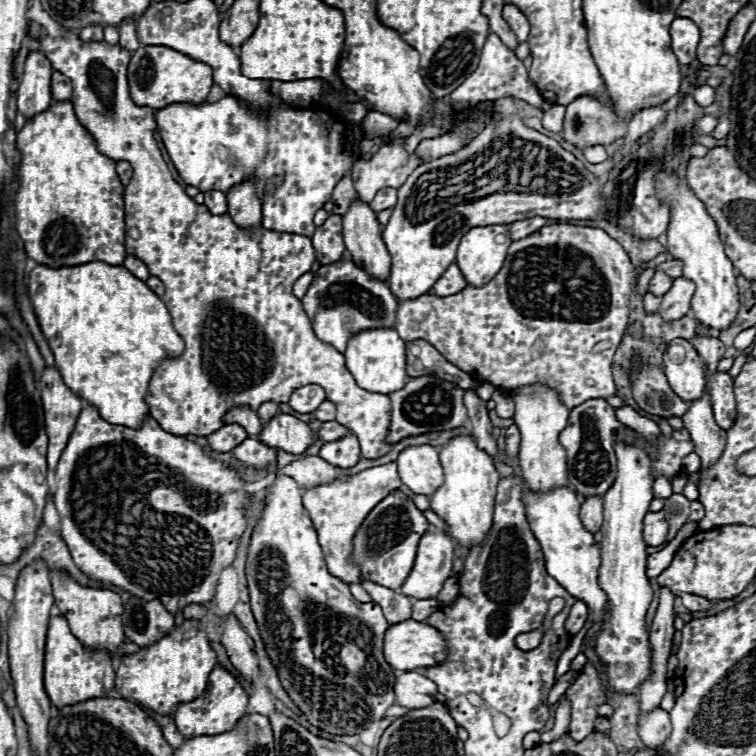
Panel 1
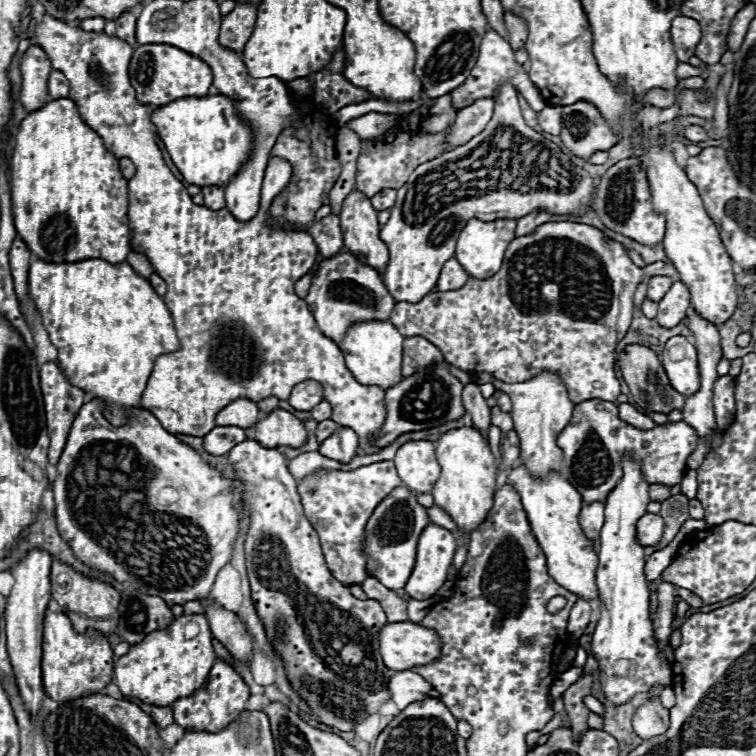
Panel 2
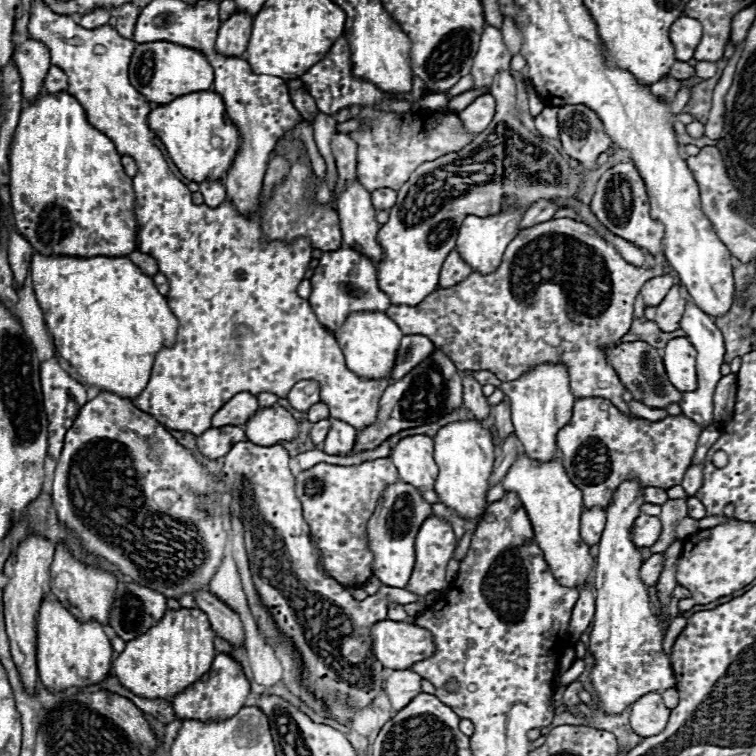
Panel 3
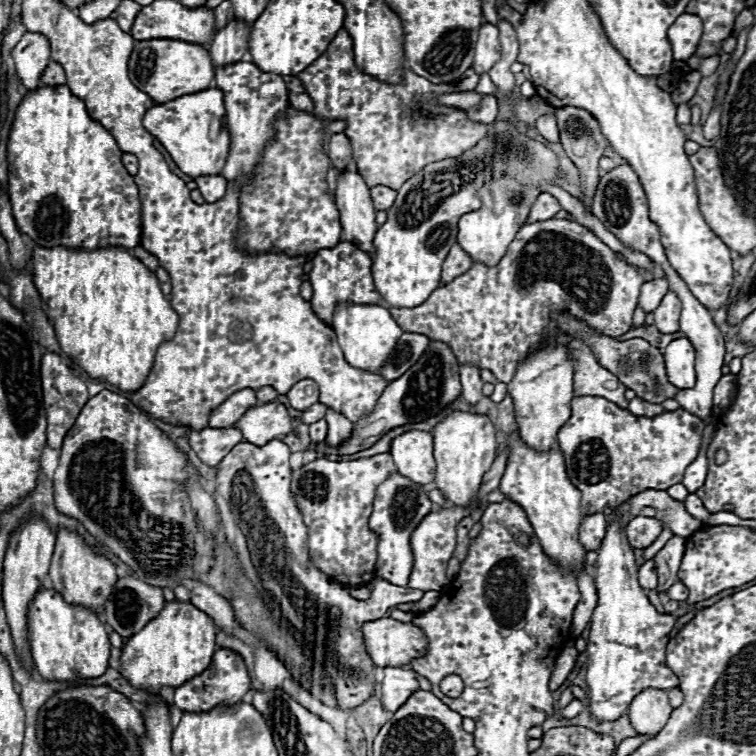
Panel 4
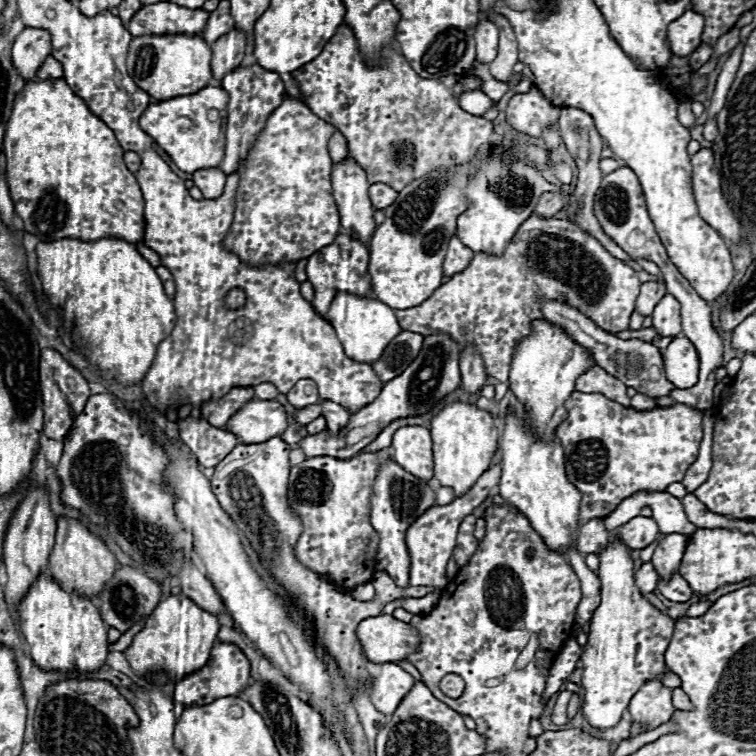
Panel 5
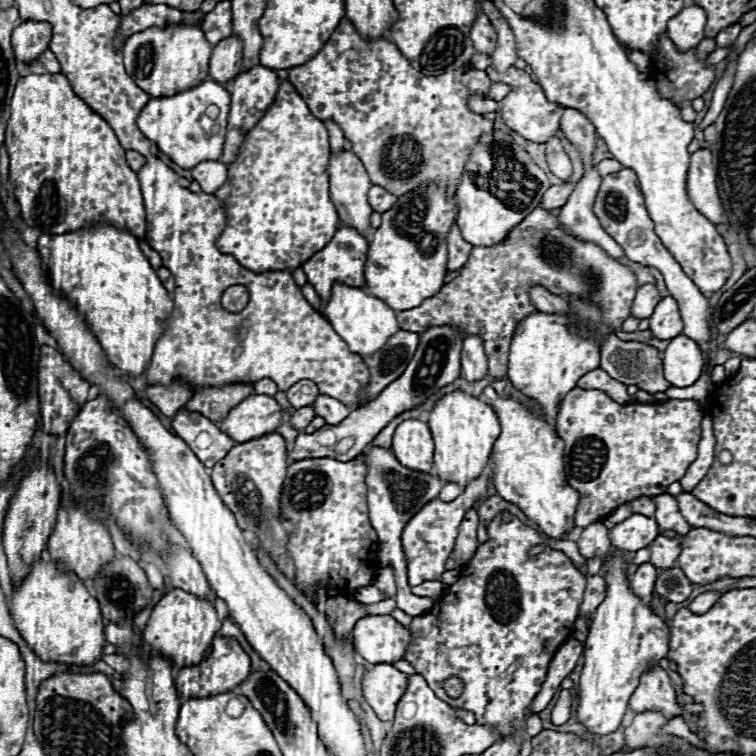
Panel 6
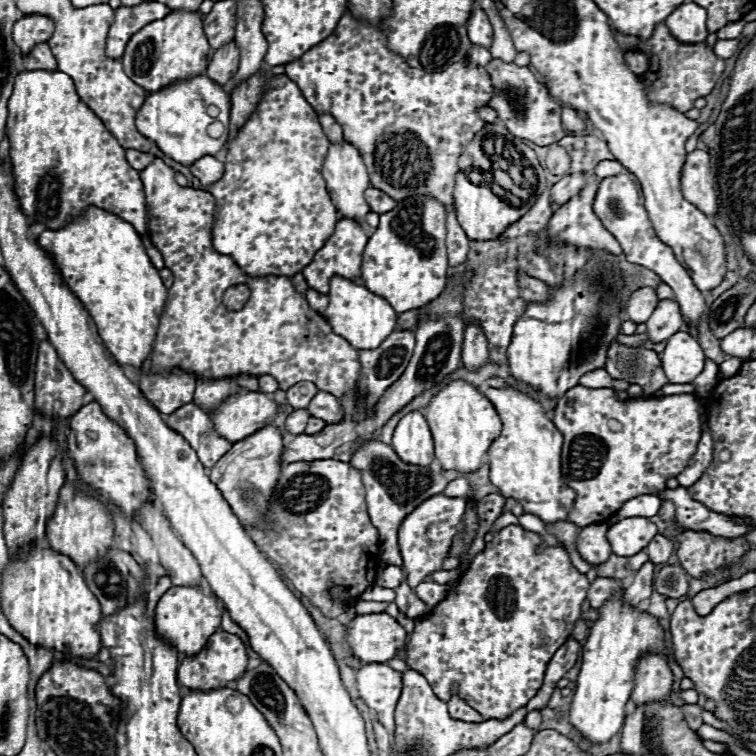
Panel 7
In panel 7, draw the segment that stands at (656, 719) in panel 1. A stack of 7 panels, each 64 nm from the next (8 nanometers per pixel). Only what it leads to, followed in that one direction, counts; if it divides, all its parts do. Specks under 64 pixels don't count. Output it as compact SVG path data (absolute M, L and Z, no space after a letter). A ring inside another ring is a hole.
M646 652L636 660L634 690L632 700L636 704L646 704L650 700L670 700L672 690L672 670L664 654Z

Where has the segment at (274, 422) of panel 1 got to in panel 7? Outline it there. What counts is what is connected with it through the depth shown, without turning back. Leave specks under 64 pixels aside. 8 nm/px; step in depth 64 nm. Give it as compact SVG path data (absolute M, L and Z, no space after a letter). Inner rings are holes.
M240 392L226 398L210 412L214 430L228 442L238 442L258 428L270 424L276 416L276 402L262 392Z

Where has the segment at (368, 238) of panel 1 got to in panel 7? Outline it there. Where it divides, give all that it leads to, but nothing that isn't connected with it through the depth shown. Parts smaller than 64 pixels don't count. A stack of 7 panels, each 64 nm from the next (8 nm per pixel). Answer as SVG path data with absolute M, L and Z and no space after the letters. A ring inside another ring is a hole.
M342 140L338 144L330 144L328 148L328 154L324 158L324 164L322 164L322 176L326 180L326 188L328 188L328 194L334 202L334 206L338 208L338 212L342 216L350 216L352 220L358 220L358 222L364 222L364 216L370 212L366 200L364 200L364 190L370 186L370 180L368 180L368 172L366 172L366 166L358 154L358 148L354 148L350 142Z

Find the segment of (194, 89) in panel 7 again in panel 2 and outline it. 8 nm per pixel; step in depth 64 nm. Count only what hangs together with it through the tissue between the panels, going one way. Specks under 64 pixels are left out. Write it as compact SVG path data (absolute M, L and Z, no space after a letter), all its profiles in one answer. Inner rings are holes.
M222 94L178 98L162 108L156 108L152 112L152 124L156 126L158 136L164 142L172 162L190 184L224 186L248 160L252 132L236 116L232 102Z

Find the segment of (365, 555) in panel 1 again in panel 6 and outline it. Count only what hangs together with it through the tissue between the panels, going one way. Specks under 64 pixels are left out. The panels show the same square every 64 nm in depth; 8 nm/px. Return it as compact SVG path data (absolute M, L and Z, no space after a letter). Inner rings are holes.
M368 446L366 452L362 454L364 464L368 466L368 474L366 474L366 486L368 486L368 514L370 514L370 522L374 526L374 530L378 532L378 566L380 568L394 568L396 572L396 600L397 608L410 614L410 616L420 616L434 605L430 598L414 596L410 592L408 580L406 580L406 558L402 552L402 544L400 544L400 534L402 528L406 526L406 520L410 520L410 516L414 516L414 512L418 512L426 502L434 500L440 490L444 488L444 482L430 472L418 472L418 470L410 470L406 466L402 466L396 456L382 446Z

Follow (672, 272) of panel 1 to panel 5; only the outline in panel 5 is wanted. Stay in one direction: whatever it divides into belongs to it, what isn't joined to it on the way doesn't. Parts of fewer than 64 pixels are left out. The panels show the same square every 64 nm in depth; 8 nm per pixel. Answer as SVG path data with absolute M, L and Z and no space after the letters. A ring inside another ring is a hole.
M532 214L516 230L514 238L506 244L502 256L476 252L470 264L462 272L454 274L446 284L442 284L428 300L408 310L396 310L396 316L402 330L410 330L422 336L430 336L434 332L446 332L452 336L454 342L460 344L460 348L464 348L466 344L474 344L484 358L488 376L496 378L498 382L508 382L510 360L514 356L518 340L530 334L532 320L542 318L538 302L540 298L562 300L572 308L578 308L588 318L592 318L602 330L618 334L628 326L638 292L640 292L640 280L636 272L622 260L610 256L610 252L606 252L606 248L602 248L598 240L594 240L592 236L588 236L570 222L554 222L554 218L540 218L538 214ZM598 366L588 368L576 380L576 390L580 390L580 392L600 392L606 398L610 398L610 400L614 400L622 406L630 406L630 398L626 396L626 386Z

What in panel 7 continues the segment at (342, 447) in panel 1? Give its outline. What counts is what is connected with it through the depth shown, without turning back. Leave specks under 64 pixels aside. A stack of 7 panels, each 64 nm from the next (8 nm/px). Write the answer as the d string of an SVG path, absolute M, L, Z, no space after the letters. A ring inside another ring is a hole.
M318 390L318 394L314 396L314 400L310 402L308 412L310 412L312 416L318 416L318 418L326 420L328 424L338 422L338 420L342 418L338 398L336 398L336 396L330 396L328 392L322 392L322 390Z

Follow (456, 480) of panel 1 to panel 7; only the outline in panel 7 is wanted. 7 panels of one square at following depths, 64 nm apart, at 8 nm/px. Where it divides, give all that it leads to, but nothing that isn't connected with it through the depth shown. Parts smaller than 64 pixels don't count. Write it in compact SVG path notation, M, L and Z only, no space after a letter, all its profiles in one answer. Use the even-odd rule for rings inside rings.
M450 380L444 384L428 402L426 420L432 430L436 458L440 460L442 470L456 470L460 474L476 472L482 456L498 438L498 432L502 432L502 422L492 402L466 380Z

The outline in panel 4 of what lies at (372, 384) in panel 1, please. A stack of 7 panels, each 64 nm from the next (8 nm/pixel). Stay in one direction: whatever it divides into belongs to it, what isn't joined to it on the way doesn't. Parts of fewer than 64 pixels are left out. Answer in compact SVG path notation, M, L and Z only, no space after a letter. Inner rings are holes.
M352 302L338 304L338 308L334 310L332 328L338 334L338 342L344 350L346 360L352 366L364 368L370 372L378 372L378 368L382 368L398 336L402 336L402 328L398 328L390 310L380 304L352 304Z

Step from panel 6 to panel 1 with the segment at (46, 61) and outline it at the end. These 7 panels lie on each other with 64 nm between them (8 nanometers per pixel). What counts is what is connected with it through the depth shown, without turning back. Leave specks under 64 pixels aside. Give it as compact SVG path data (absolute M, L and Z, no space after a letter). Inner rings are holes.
M54 72L52 74L52 98L54 100L70 100L70 96L72 96L70 80L64 74Z

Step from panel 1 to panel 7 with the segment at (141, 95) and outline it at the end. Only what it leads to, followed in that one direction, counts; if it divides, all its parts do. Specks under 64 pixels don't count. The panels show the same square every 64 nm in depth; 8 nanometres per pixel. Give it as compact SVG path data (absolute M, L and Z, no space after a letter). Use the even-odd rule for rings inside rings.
M172 10L164 20L154 20L138 30L122 56L124 72L144 90L154 92L154 88L164 88L182 76L204 74L208 66L210 46L204 34L202 16L190 10Z

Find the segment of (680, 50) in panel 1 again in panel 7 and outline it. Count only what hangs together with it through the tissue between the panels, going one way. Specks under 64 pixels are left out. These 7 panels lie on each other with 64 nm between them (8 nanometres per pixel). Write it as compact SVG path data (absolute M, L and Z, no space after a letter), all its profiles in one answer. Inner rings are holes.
M696 2L680 4L666 18L666 26L680 42L702 42L708 36L706 10Z

